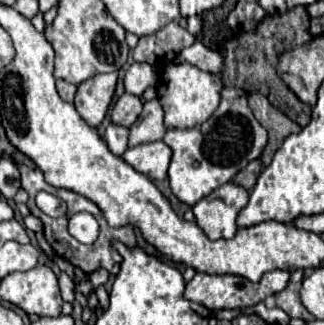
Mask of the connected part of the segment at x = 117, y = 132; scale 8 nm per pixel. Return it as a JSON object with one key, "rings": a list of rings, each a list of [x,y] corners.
{"rings":[[[111,123],[105,131],[105,143],[113,155],[123,155],[123,151],[127,149],[127,143],[129,143],[129,129]]]}

